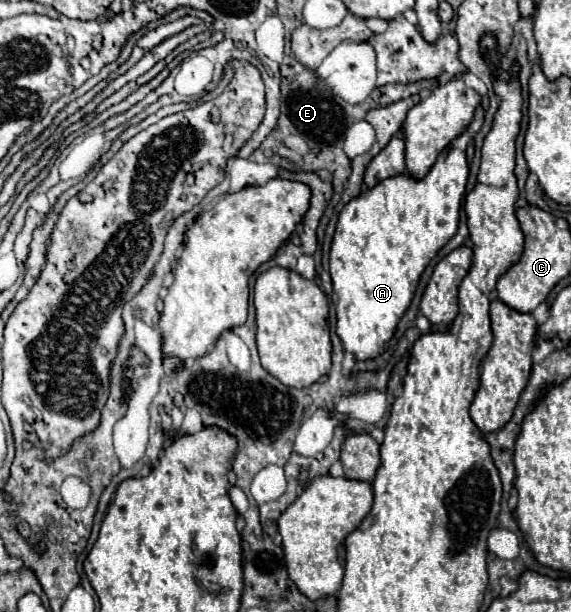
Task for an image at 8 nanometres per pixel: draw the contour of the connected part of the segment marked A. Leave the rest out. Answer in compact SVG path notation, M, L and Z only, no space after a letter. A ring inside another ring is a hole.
M477 107L471 125L457 135L449 147L445 147L429 173L421 179L399 173L389 179L379 181L375 187L367 189L359 197L351 199L345 209L339 213L339 221L333 235L329 267L333 279L333 293L337 295L337 335L343 343L345 351L351 351L355 359L371 359L377 357L387 341L393 335L393 329L405 309L409 307L413 293L417 289L419 277L425 271L427 263L437 255L437 251L455 235L459 225L459 209L465 195L465 185L469 177L467 165L467 143L483 125L483 109Z

